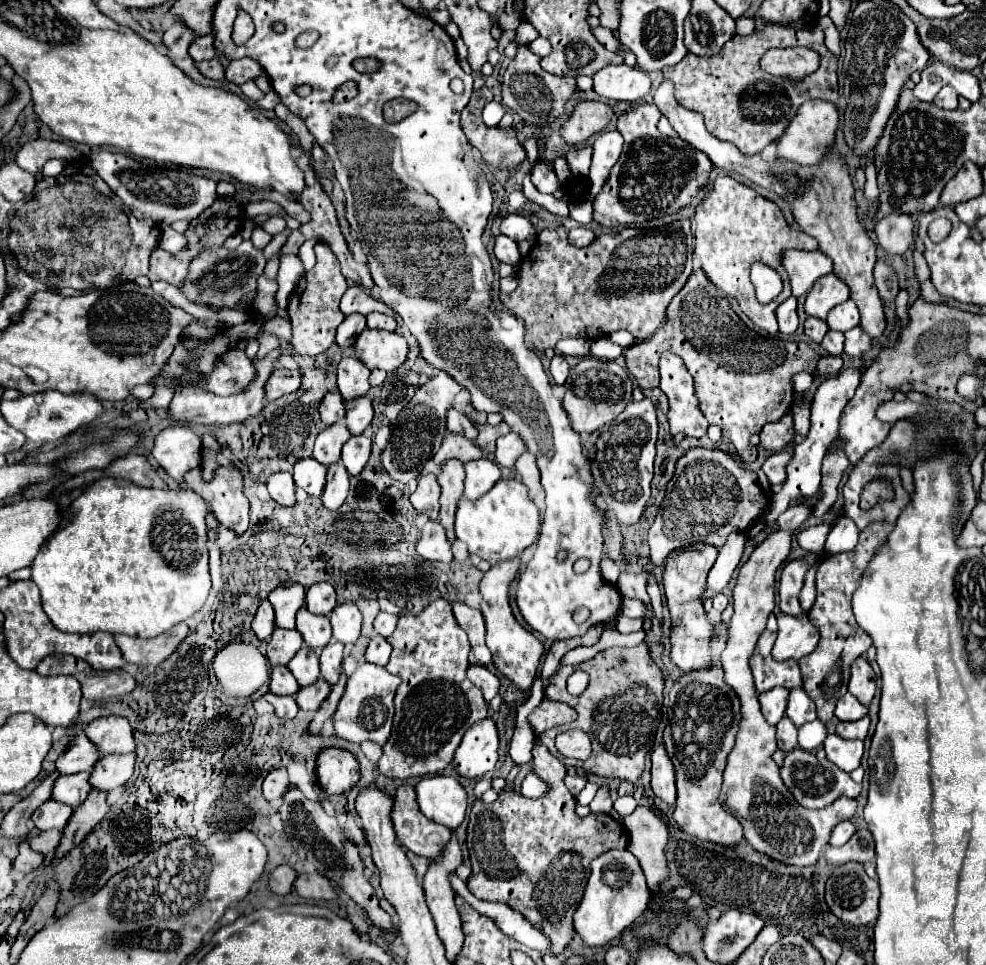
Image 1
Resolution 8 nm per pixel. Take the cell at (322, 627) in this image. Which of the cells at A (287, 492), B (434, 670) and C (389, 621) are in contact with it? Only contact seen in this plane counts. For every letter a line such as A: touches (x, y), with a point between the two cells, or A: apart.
A: apart
B: apart
C: apart

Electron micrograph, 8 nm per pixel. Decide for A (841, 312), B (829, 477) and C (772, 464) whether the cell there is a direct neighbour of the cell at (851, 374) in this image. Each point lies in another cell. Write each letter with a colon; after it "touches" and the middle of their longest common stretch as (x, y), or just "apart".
A: apart
B: touches (821, 472)
C: touches (786, 464)

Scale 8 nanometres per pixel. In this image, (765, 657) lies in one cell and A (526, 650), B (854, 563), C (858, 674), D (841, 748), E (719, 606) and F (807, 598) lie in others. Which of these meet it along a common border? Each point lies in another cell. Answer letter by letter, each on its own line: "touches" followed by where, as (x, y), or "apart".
A: apart
B: touches (800, 673)
C: apart
D: apart
E: apart
F: apart

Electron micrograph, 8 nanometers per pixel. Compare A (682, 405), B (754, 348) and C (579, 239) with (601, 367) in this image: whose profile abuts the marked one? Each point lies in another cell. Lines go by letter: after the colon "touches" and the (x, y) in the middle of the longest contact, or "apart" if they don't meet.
A: apart
B: touches (631, 375)
C: apart

